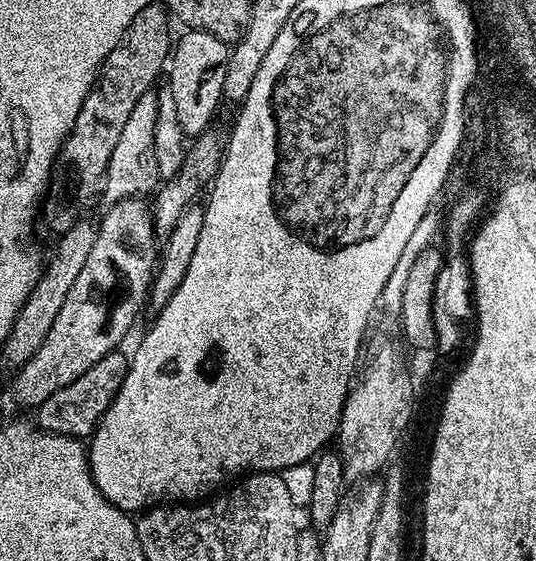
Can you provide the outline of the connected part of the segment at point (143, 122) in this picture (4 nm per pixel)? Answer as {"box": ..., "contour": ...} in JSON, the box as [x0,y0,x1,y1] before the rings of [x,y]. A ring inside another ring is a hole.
{"box":[101,92,160,206],"contour":[[[154,92],[141,95],[137,99],[137,107],[129,114],[125,128],[117,139],[117,147],[113,147],[113,155],[109,155],[107,176],[101,185],[101,198],[104,206],[117,206],[120,202],[138,198],[141,194],[150,194],[160,184],[157,171],[157,155],[153,151],[153,131],[157,131],[158,96]]]}

